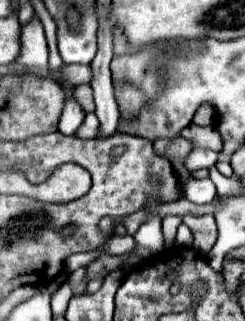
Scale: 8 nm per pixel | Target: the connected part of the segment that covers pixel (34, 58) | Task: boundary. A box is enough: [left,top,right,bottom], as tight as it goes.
[18,17,50,77]

